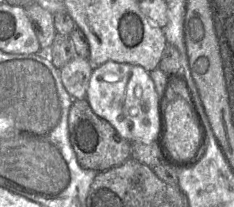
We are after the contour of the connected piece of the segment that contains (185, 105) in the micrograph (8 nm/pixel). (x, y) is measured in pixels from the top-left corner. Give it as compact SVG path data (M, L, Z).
M175 99L168 103L164 117L166 146L172 156L186 159L195 155L203 143L205 134L191 101Z

